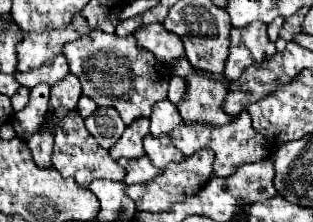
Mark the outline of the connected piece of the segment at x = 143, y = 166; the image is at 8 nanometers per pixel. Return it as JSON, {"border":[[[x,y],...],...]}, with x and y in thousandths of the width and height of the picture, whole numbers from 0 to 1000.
{"border":[[[466,703],[441,712],[441,721],[415,721],[415,712],[383,712],[377,721],[396,766],[403,766],[403,802],[396,820],[415,838],[415,829],[460,829],[460,820],[479,820],[492,811],[498,793],[511,793],[518,775],[492,748],[479,748],[479,721]]]}

